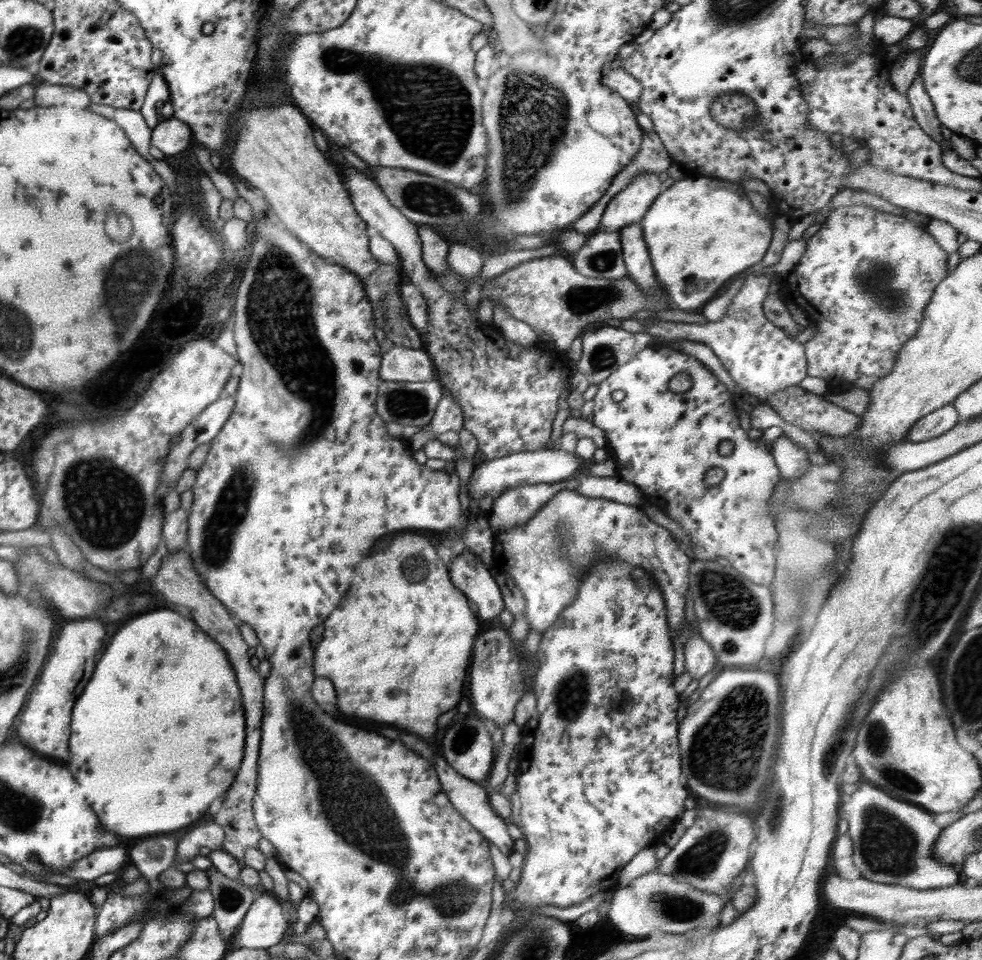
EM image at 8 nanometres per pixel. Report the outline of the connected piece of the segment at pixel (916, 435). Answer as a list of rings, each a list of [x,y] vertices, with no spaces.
[[[953,403],[947,404],[918,420],[912,430],[907,433],[907,440],[924,442],[936,438],[955,428],[956,423],[958,423],[958,411],[954,408]]]

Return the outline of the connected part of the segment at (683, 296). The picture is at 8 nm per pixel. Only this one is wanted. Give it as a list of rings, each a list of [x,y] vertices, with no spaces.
[[[704,174],[674,181],[656,197],[650,212],[646,212],[639,224],[652,259],[655,277],[660,286],[664,286],[673,307],[700,312],[734,274],[761,262],[772,242],[773,220],[778,215],[772,202],[770,206],[769,214],[761,214],[753,207],[743,187]]]

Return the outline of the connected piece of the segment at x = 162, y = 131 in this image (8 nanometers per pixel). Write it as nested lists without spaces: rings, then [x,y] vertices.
[[[162,118],[151,132],[151,144],[166,156],[178,154],[191,144],[193,134],[189,126],[177,118]]]

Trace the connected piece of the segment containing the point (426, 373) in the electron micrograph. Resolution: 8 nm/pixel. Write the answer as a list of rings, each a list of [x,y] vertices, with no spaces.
[[[393,346],[383,354],[379,378],[390,382],[424,382],[436,378],[435,366],[424,348],[413,350],[402,346]]]

